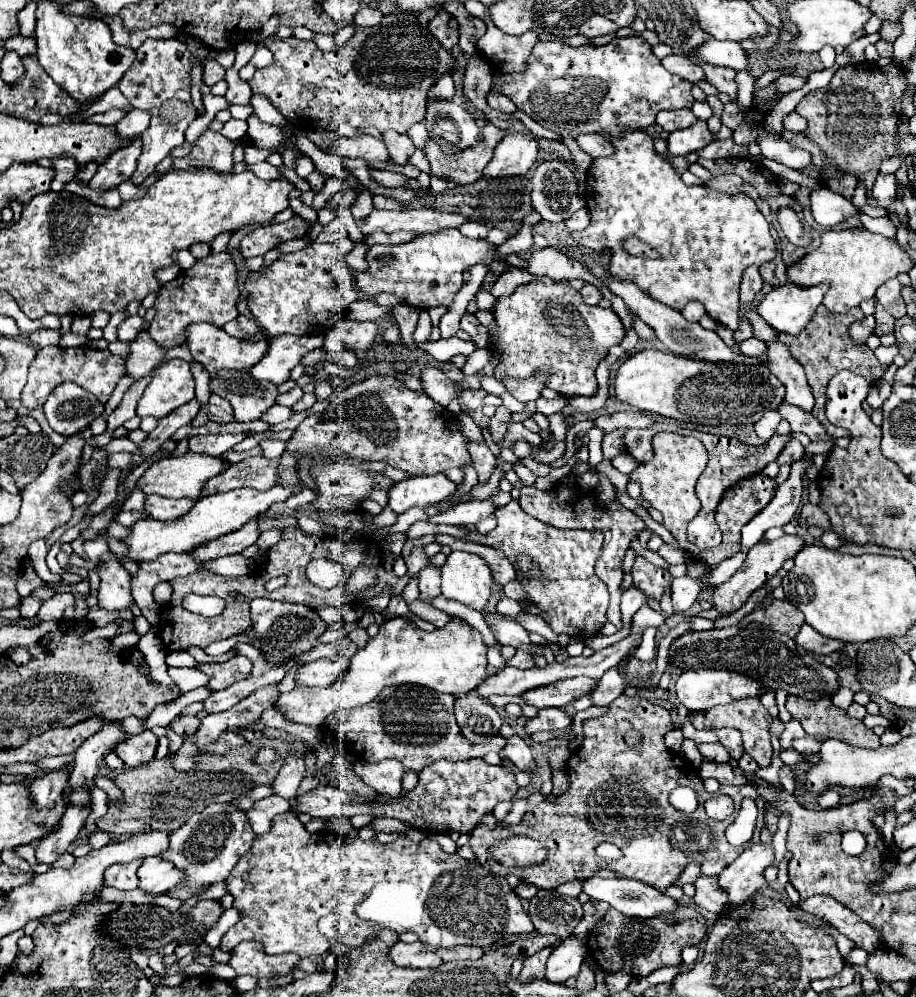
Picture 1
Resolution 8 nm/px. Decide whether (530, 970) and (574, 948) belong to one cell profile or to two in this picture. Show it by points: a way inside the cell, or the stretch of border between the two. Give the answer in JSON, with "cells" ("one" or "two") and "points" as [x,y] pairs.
{"cells":"two","points":[[545,979],[546,964],[548,958],[550,957],[550,954],[552,954],[553,952],[553,947]]}

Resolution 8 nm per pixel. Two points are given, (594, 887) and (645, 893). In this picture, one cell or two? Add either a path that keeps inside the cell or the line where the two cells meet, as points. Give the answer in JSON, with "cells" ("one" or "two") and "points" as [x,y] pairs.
{"cells":"one","points":[[620,886]]}

